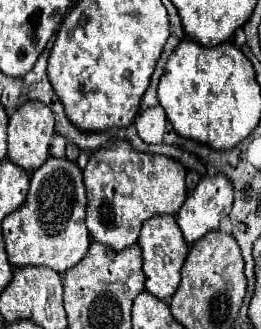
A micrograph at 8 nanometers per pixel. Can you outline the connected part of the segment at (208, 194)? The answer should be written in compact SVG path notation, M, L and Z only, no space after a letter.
M222 174L204 176L200 180L176 216L186 244L194 244L206 232L218 230L220 220L230 214L234 200L232 192L230 180Z

